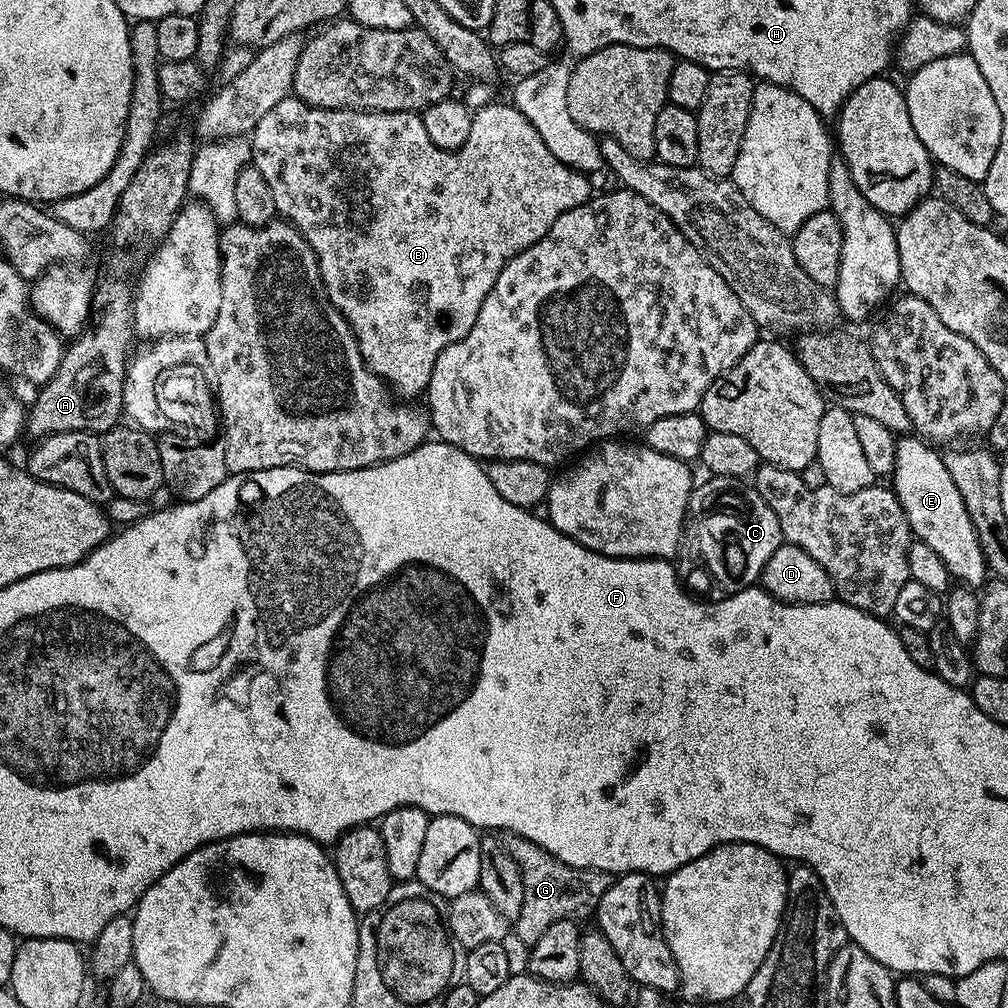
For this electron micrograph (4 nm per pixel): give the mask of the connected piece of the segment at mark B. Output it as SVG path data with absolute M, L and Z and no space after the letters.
M491 102L484 108L475 109L472 112L470 138L466 138L463 146L454 152L442 150L430 142L423 115L400 112L400 120L396 120L396 124L400 124L400 128L396 128L396 132L400 132L400 136L396 136L396 152L408 160L408 172L400 172L400 176L380 176L380 180L364 180L364 184L360 184L360 192L352 192L352 188L348 188L348 196L340 196L340 200L336 200L336 204L344 204L344 220L336 220L336 228L332 228L332 236L336 236L336 252L316 252L316 260L320 263L320 273L330 302L344 315L344 320L352 328L365 364L393 389L423 393L432 377L434 362L438 362L438 354L442 354L446 346L466 338L474 322L478 322L478 310L482 310L486 294L490 294L494 282L498 282L498 274L502 274L506 265L522 250L541 240L559 216L585 204L594 189L588 185L589 177L585 173L569 168L554 158L550 150L546 150L546 142L542 142L538 130L534 130L527 118L508 102Z

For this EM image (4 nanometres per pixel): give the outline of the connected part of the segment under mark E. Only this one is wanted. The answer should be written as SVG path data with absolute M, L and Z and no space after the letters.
M912 438L896 441L894 491L904 507L912 535L938 553L938 558L946 562L948 575L953 581L972 590L979 589L989 579L990 569L984 560L978 534L970 522L970 514L966 514L962 494L958 494L958 486L954 486L954 478L950 478L950 470L946 470L943 455L935 452L932 449L935 447L929 446L923 439L908 439Z

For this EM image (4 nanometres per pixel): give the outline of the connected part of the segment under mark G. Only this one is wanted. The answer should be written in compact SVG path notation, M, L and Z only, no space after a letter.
M508 834L502 840L505 850L514 862L518 862L518 870L522 874L522 910L514 922L514 936L525 946L531 946L554 926L554 922L575 920L584 922L596 911L602 894L611 886L613 877L606 872L593 868L575 868L550 854L542 846L530 842L530 838L522 838Z

